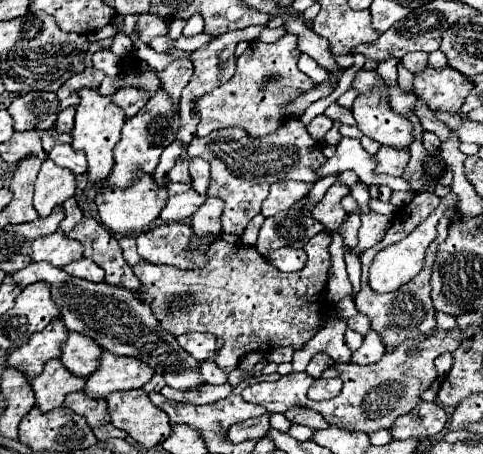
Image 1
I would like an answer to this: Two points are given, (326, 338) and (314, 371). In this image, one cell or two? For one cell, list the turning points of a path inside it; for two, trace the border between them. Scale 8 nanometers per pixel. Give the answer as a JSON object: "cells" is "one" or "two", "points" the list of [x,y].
{"cells":"two","points":[[306,372],[307,365],[317,353],[327,353],[334,362]]}

